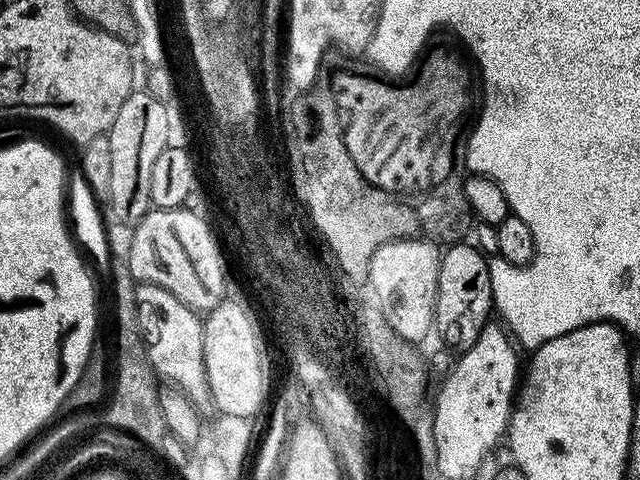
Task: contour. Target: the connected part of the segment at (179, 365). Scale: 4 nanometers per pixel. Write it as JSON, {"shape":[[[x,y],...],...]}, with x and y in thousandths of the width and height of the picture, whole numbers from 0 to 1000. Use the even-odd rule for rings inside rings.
{"shape":[[[220,588],[211,598],[213,675],[231,727],[231,748],[245,790],[259,794],[295,829],[325,821],[325,785],[319,756],[319,673],[314,656],[269,615],[256,598]]]}

